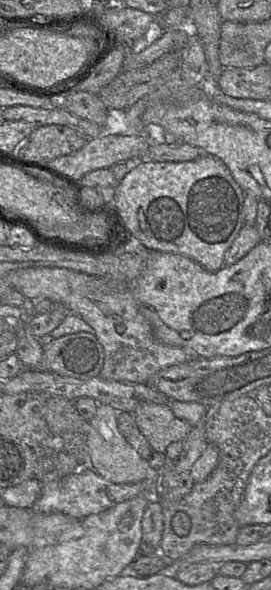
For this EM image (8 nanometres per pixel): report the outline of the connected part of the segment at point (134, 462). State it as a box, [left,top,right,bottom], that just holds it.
[88,404,156,486]

